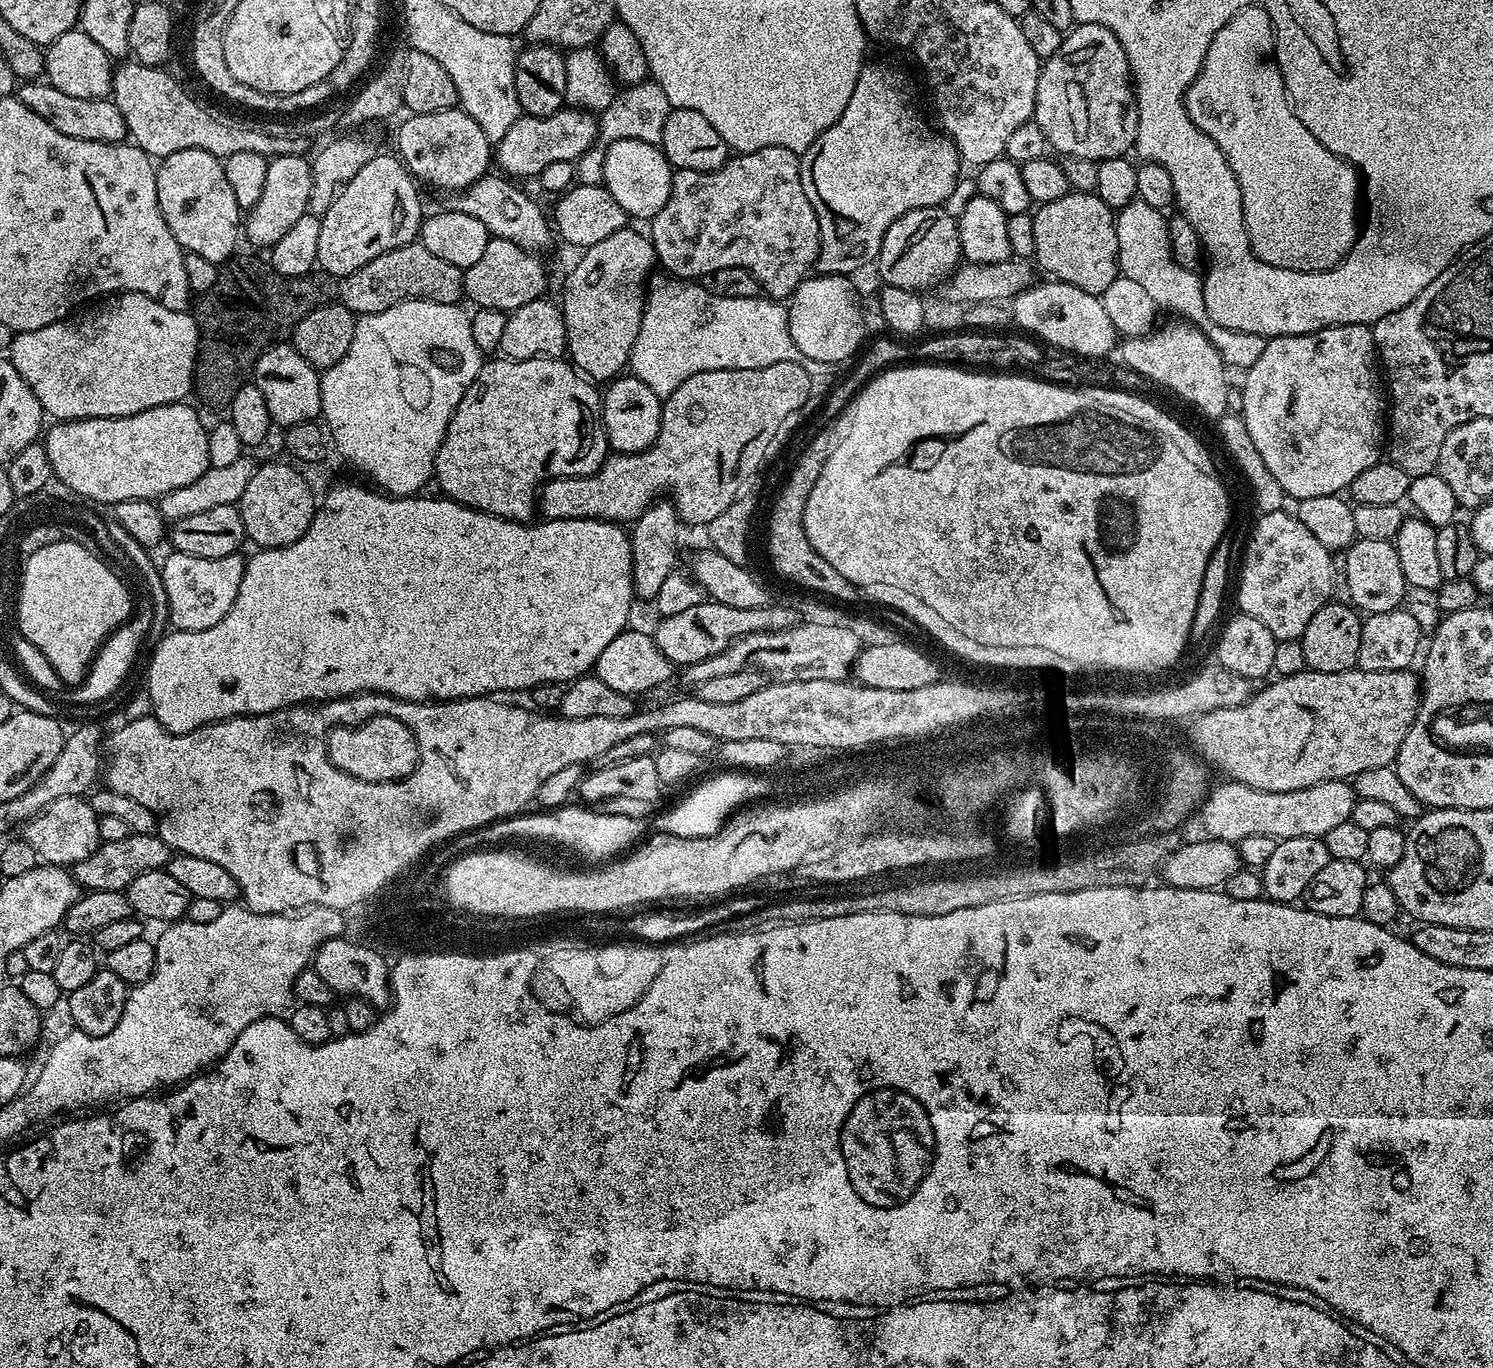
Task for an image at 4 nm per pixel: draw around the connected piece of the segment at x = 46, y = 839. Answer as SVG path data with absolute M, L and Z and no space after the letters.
M83 795L58 798L23 825L22 838L34 846L37 857L43 863L71 866L82 862L82 858L90 858L90 854L94 854L94 850L101 844L100 824L101 817L97 816Z

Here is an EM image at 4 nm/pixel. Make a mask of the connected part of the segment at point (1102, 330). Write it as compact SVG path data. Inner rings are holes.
M1055 278L1047 282L1049 284L1037 282L1012 297L1010 316L1014 324L1025 328L1025 333L1035 334L1045 345L1053 344L1053 349L1078 357L1104 358L1098 356L1104 356L1112 347L1112 351L1117 347L1116 327L1114 322L1110 322L1106 310L1102 310L1099 296Z

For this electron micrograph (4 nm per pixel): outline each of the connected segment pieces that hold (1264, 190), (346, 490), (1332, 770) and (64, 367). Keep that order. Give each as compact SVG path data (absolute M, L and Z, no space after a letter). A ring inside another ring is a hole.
M1249 6L1238 10L1210 42L1195 82L1184 96L1188 117L1222 150L1232 171L1235 191L1240 193L1242 230L1260 261L1295 272L1324 272L1336 268L1352 252L1358 239L1356 199L1362 196L1362 180L1355 168L1335 156L1294 114L1280 67L1276 65L1276 37L1267 8Z
M340 484L337 488L329 490L322 496L322 503L317 507L316 517L310 522L306 534L298 538L285 548L262 548L253 551L253 556L247 557L244 573L242 574L242 586L238 586L238 598L234 598L234 606L218 622L218 626L210 626L210 630L198 630L197 632L182 632L179 630L169 631L169 636L156 648L152 661L148 664L148 683L146 689L152 699L152 713L156 721L166 730L174 734L186 734L190 730L198 730L207 724L217 724L219 720L229 720L231 716L265 716L268 712L282 712L286 708L294 708L298 704L311 704L325 700L343 700L345 696L355 696L366 692L379 692L385 696L395 696L397 700L415 700L417 702L443 702L446 700L465 700L471 696L491 696L504 694L500 692L524 692L527 688L536 688L539 684L567 685L579 676L591 673L596 666L598 654L610 646L610 642L619 632L629 627L628 615L632 612L632 542L629 533L619 524L613 524L610 520L593 518L590 520L546 520L537 522L521 522L518 520L507 520L491 516L485 512L479 512L476 508L468 508L456 500L441 498L439 495L417 494L415 496L389 496L380 490L371 487L363 488L360 484Z
M1355 667L1334 674L1305 670L1293 676L1281 676L1273 679L1273 684L1265 683L1265 688L1261 692L1259 689L1242 706L1210 710L1195 717L1187 725L1191 751L1209 769L1220 771L1224 775L1221 777L1254 790L1289 792L1327 780L1351 781L1362 770L1387 768L1395 761L1420 709L1422 680L1414 673L1406 668L1367 672Z
M122 292L101 299L95 306L85 307L79 314L42 326L42 330L15 333L12 347L6 355L12 361L14 370L22 374L26 386L34 390L45 413L53 421L63 422L129 416L154 406L187 401L188 392L190 396L194 388L198 341L200 331L196 328L196 317L191 311L166 310L162 302L146 294Z

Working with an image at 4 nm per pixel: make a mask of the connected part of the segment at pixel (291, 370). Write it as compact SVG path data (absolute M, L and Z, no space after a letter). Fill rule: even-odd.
M277 342L258 358L254 369L254 383L262 390L266 398L266 407L270 409L273 425L288 429L307 420L315 421L320 416L322 390L320 389L321 373L312 367L291 343Z

